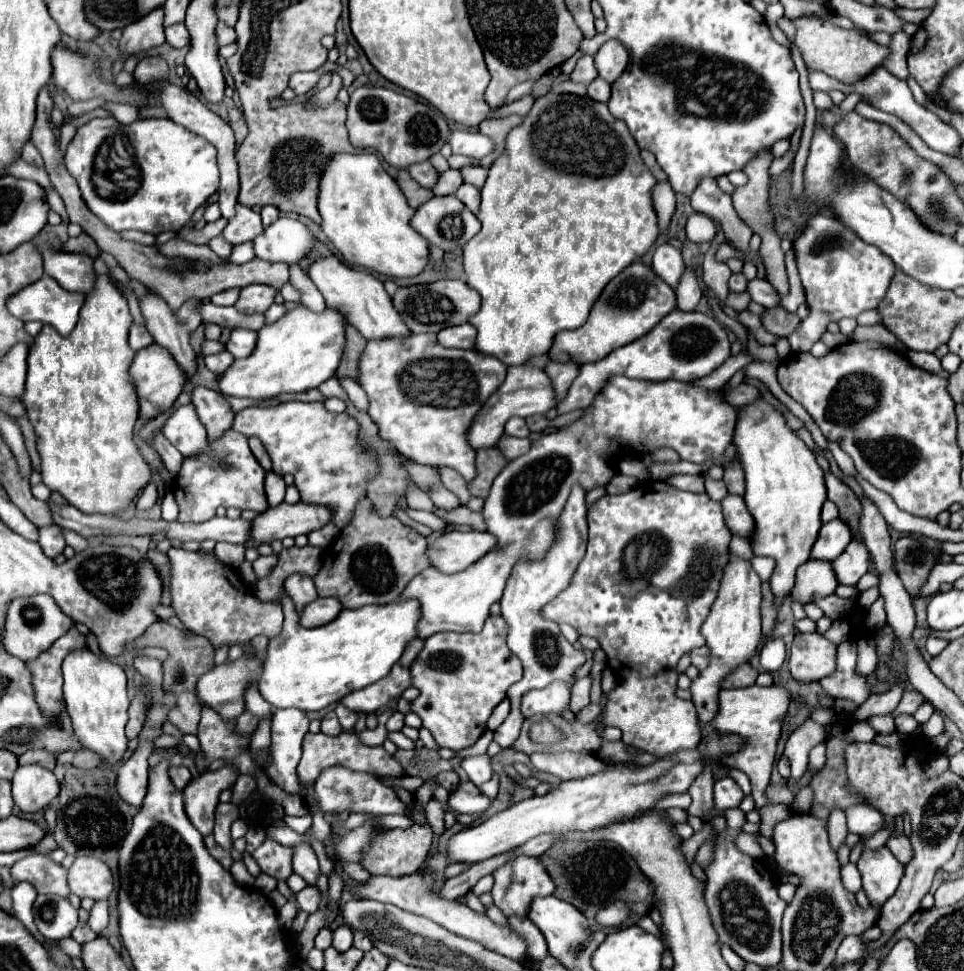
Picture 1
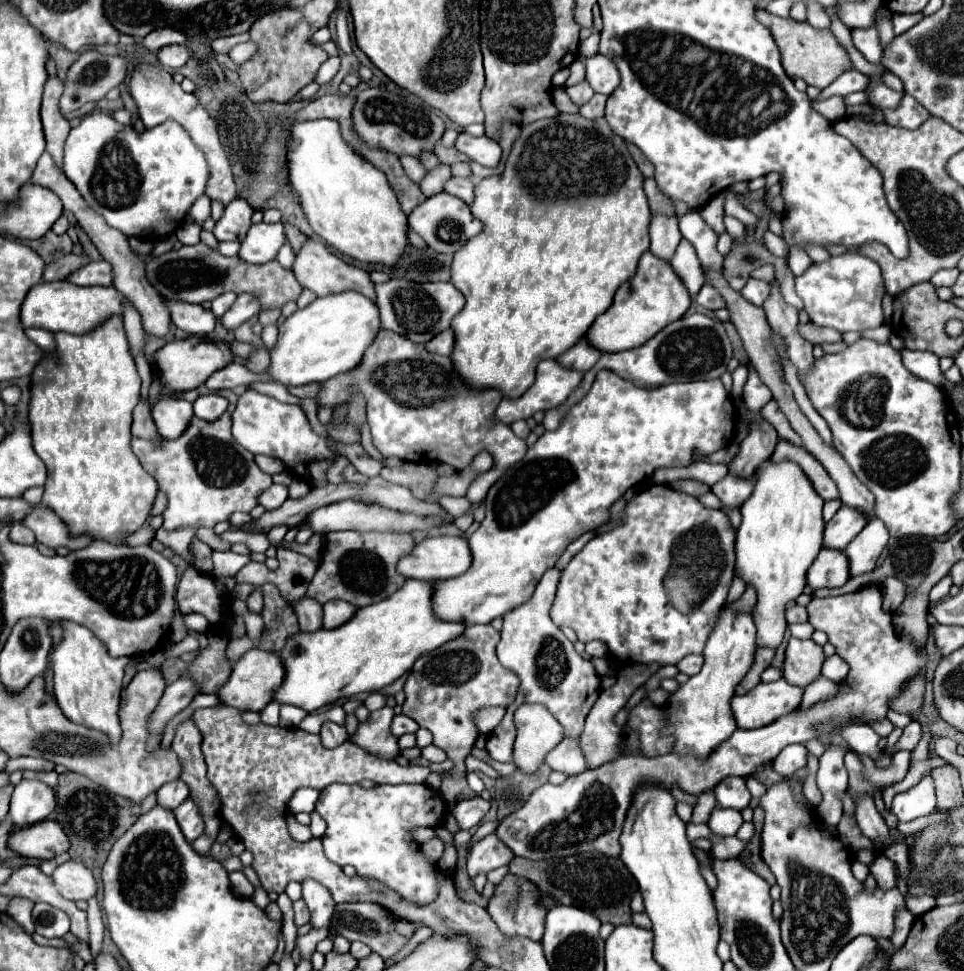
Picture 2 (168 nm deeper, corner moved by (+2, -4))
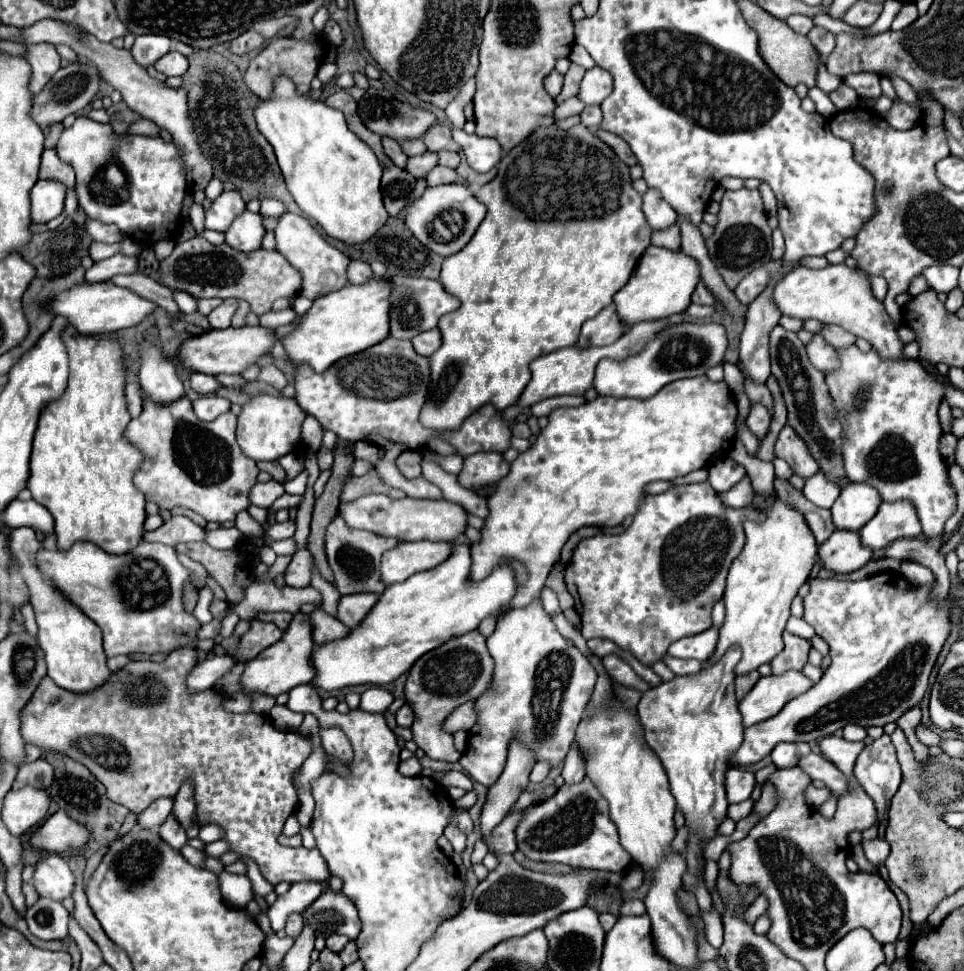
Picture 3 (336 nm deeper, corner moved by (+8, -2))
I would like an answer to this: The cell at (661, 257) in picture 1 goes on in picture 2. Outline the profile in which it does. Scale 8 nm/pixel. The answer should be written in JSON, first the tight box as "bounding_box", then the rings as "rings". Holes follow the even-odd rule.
{"bounding_box":[649,216,681,262],"rings":[[[653,216],[651,226],[649,226],[649,234],[651,234],[651,250],[657,258],[669,262],[681,242],[681,232],[677,228],[677,216]]]}

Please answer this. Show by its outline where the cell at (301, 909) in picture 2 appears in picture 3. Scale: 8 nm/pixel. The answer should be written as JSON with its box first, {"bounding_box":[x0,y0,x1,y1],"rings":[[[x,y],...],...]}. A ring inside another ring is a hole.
{"bounding_box":[285,914,303,938],"rings":[[[291,914],[291,916],[289,916],[289,920],[287,920],[287,926],[285,926],[287,936],[297,938],[301,930],[303,930],[303,918],[301,918],[299,914]]]}

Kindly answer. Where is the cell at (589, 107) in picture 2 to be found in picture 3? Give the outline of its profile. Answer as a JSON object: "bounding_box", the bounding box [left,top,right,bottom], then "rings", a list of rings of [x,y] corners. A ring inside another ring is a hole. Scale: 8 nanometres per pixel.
{"bounding_box":[581,106,603,130],"rings":[[[587,106],[587,108],[581,112],[581,122],[583,122],[587,128],[591,128],[591,130],[599,130],[601,120],[603,120],[603,116],[601,116],[601,108],[599,108],[599,106]]]}

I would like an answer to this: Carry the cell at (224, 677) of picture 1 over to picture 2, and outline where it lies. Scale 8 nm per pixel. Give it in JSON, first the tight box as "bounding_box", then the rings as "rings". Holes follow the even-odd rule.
{"bounding_box":[217,648,285,712],"rings":[[[253,648],[253,650],[245,652],[237,662],[233,662],[231,676],[219,688],[217,696],[219,696],[221,704],[233,706],[241,712],[247,712],[247,710],[261,712],[271,702],[271,690],[273,690],[273,686],[279,686],[279,682],[283,680],[283,674],[285,674],[285,670],[275,652],[263,652],[259,648]]]}

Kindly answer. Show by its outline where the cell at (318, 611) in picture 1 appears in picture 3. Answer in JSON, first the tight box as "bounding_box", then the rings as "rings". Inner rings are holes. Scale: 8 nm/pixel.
{"bounding_box":[339,592,379,628],"rings":[[[359,592],[355,596],[343,596],[339,602],[339,620],[349,626],[355,628],[355,624],[359,624],[369,610],[375,606],[375,602],[379,600],[379,594],[371,596],[371,592]]]}

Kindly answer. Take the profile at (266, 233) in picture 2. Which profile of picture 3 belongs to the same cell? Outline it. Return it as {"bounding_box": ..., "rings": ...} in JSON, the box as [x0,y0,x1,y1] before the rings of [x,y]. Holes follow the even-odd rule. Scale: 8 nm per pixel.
{"bounding_box":[225,210,265,252],"rings":[[[245,210],[235,218],[235,222],[225,232],[225,242],[239,252],[253,252],[261,248],[265,228],[261,224],[259,214],[251,214]]]}

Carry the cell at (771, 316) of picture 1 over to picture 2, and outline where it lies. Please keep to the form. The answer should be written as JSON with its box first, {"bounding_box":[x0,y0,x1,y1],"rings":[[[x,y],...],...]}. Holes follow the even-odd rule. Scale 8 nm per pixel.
{"bounding_box":[799,322,841,344],"rings":[[[799,322],[799,334],[811,342],[811,344],[825,344],[825,342],[841,342],[841,334],[833,328],[821,328],[821,326],[815,326],[811,322],[807,324],[801,324]]]}

